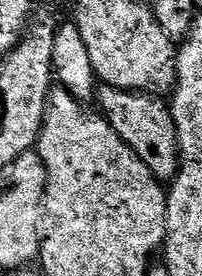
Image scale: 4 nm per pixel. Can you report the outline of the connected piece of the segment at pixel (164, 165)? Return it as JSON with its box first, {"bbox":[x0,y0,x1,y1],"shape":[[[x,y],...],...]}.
{"bbox":[96,86,178,182],"shape":[[[102,86],[97,89],[96,104],[112,130],[120,134],[122,141],[138,155],[144,166],[148,166],[148,170],[152,170],[156,179],[169,182],[178,175],[178,135],[165,99],[149,92]]]}

